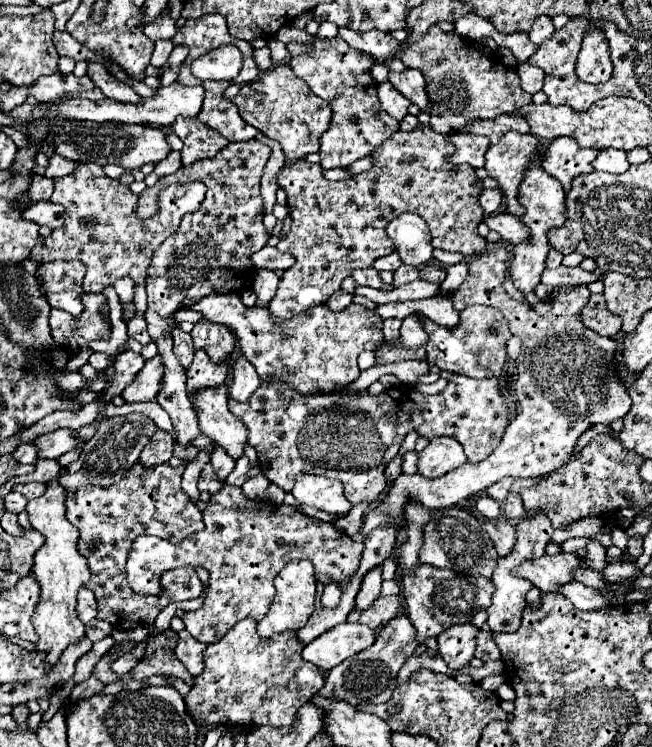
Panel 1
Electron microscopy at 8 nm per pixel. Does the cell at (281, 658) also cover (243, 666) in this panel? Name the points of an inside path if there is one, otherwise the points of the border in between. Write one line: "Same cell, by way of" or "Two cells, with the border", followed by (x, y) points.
Same cell, by way of (273, 664)

